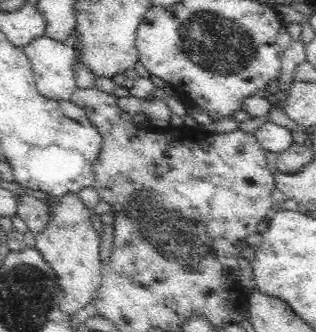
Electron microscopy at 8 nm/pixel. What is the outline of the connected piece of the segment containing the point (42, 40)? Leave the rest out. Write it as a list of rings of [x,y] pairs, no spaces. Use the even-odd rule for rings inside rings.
[[[42,36],[24,45],[22,52],[36,75],[40,95],[52,100],[70,100],[77,88],[74,76],[74,46],[67,41]]]

